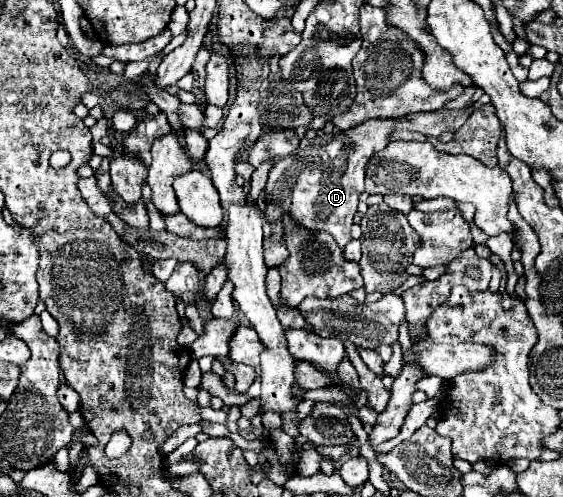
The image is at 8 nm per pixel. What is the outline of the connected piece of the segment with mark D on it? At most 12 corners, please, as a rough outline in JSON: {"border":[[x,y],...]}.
{"border":[[399,118],[303,138],[271,168],[267,268],[287,248],[281,212],[345,248],[365,164]]}

